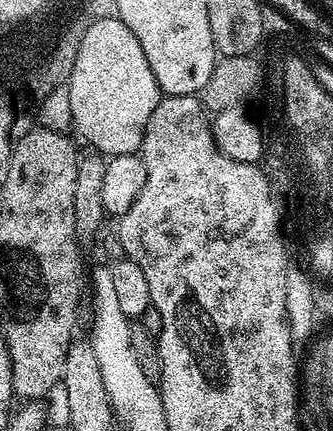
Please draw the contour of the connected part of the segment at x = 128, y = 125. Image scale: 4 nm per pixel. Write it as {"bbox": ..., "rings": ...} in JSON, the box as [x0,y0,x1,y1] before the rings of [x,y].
{"bbox":[65,17,161,157],"rings":[[[106,17],[89,26],[80,44],[82,52],[75,64],[74,79],[65,88],[71,108],[70,123],[75,123],[76,130],[104,157],[138,153],[161,93],[137,34],[123,20]]]}

